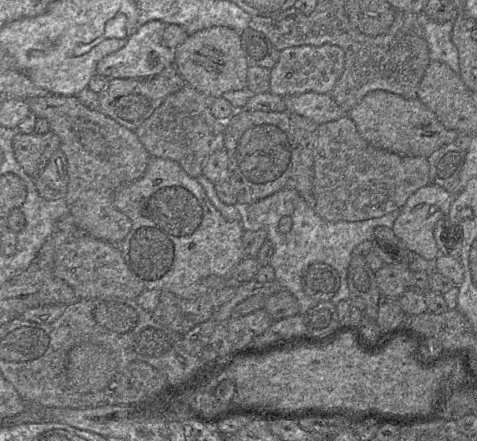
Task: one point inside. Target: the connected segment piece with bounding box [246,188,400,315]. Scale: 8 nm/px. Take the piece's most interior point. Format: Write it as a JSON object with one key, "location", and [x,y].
{"location":[300,237]}

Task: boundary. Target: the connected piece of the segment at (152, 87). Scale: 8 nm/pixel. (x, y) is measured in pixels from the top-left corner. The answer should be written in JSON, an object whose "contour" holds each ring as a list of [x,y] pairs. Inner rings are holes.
{"contour":[[[175,65],[161,73],[145,79],[110,79],[99,94],[99,111],[120,125],[135,131],[162,104],[165,98],[186,85]]]}

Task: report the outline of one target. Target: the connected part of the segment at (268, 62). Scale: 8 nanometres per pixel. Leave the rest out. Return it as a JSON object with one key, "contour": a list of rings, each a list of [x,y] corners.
{"contour":[[[247,28],[240,32],[240,40],[249,66],[272,69],[277,64],[280,51],[261,32]]]}

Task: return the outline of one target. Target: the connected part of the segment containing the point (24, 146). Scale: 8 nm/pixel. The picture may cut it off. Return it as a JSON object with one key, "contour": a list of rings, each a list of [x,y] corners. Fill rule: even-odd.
{"contour":[[[17,130],[12,141],[14,155],[26,174],[35,179],[60,148],[60,138],[51,130],[46,134],[24,134]]]}

